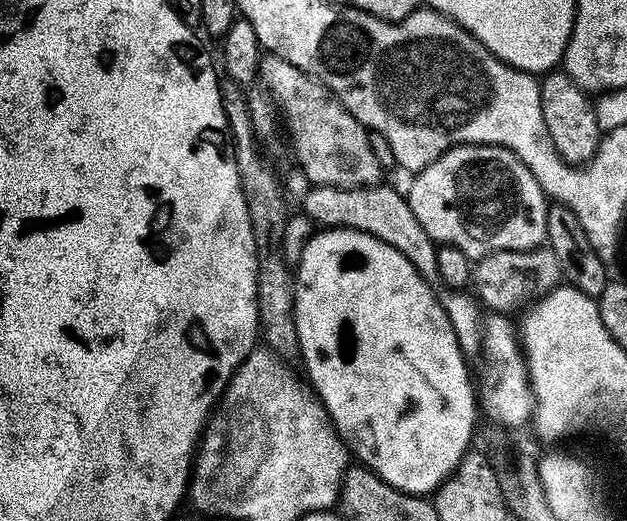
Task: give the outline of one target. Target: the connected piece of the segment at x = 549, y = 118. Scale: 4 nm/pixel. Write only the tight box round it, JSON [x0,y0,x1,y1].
[539,72,602,166]

